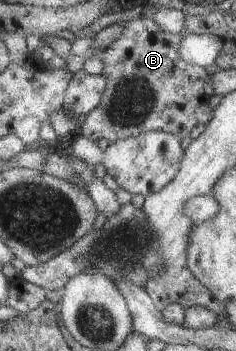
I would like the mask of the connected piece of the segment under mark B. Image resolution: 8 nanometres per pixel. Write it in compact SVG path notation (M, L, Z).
M139 16L125 23L127 25L123 26L120 36L99 57L103 66L101 74L105 78L105 89L99 104L86 114L80 126L80 134L95 143L98 138L113 143L148 131L162 131L181 141L194 126L205 125L212 118L213 110L208 105L208 96L202 91L202 84L207 77L206 71L181 58L178 50L182 38L180 33L165 33L147 17Z

